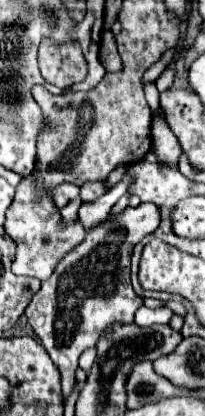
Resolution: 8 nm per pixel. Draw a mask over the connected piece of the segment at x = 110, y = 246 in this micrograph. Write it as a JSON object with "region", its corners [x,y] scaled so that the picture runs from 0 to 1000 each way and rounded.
{"region":[[[683,488],[673,498],[615,498],[585,517],[566,517],[537,536],[507,546],[439,550],[390,589],[371,589],[351,603],[332,603],[293,632],[273,637],[263,656],[244,671],[205,675],[195,700],[156,714],[146,733],[127,738],[127,762],[137,776],[156,781],[166,800],[205,820],[215,839],[254,858],[263,877],[302,897],[302,945],[332,954],[361,925],[361,892],[380,887],[380,858],[439,839],[468,834],[488,805],[556,776],[615,781],[654,772],[663,743],[693,733],[693,719],[654,704],[634,685],[634,618],[644,618],[644,594],[683,584],[722,560],[761,555],[780,541],[780,502],[751,488]]]}

